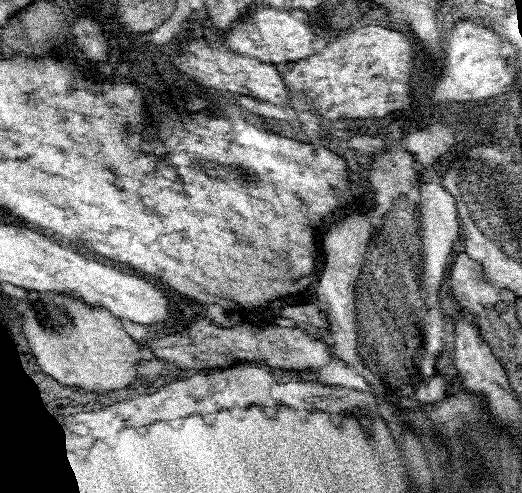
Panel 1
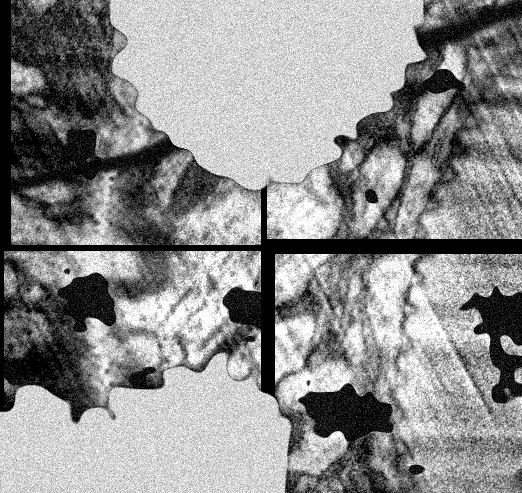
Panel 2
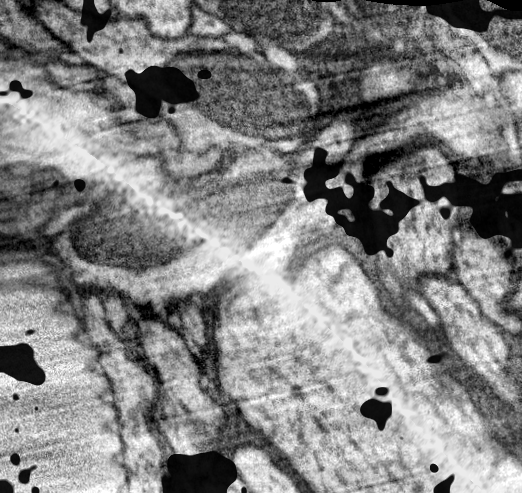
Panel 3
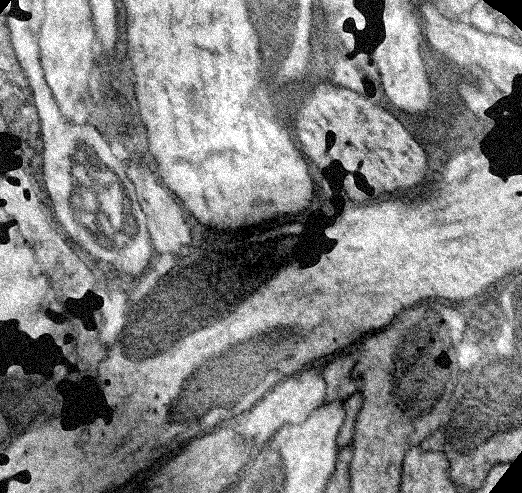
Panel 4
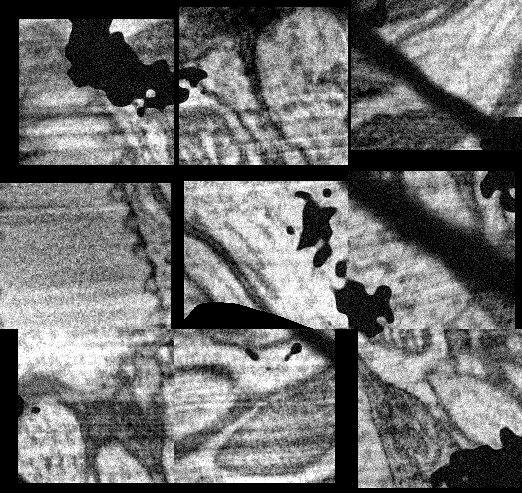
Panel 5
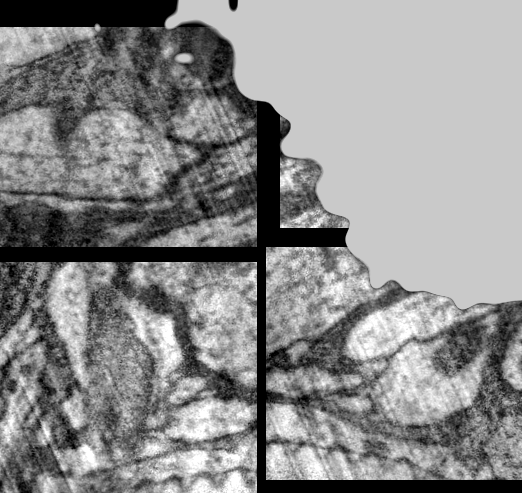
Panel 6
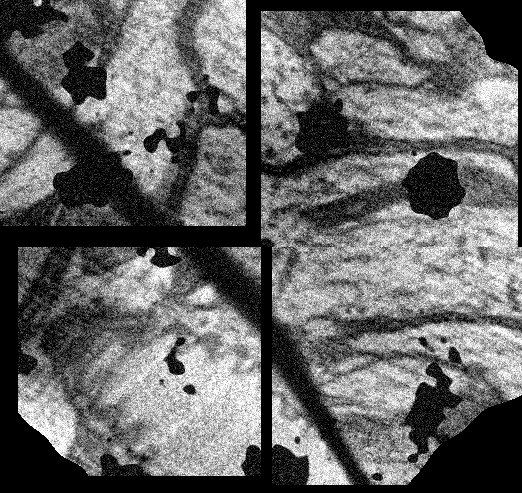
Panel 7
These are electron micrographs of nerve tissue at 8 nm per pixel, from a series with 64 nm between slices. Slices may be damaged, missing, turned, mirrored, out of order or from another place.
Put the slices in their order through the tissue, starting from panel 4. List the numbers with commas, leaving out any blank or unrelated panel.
4, 5, 7, 3, 1, 6, 2

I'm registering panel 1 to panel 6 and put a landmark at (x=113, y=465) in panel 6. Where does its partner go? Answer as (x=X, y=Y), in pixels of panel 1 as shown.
(x=403, y=390)

